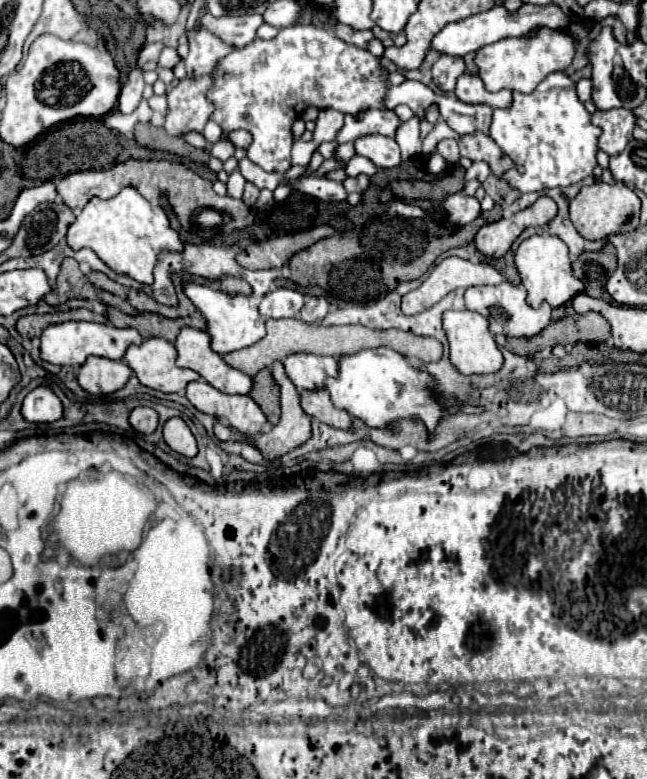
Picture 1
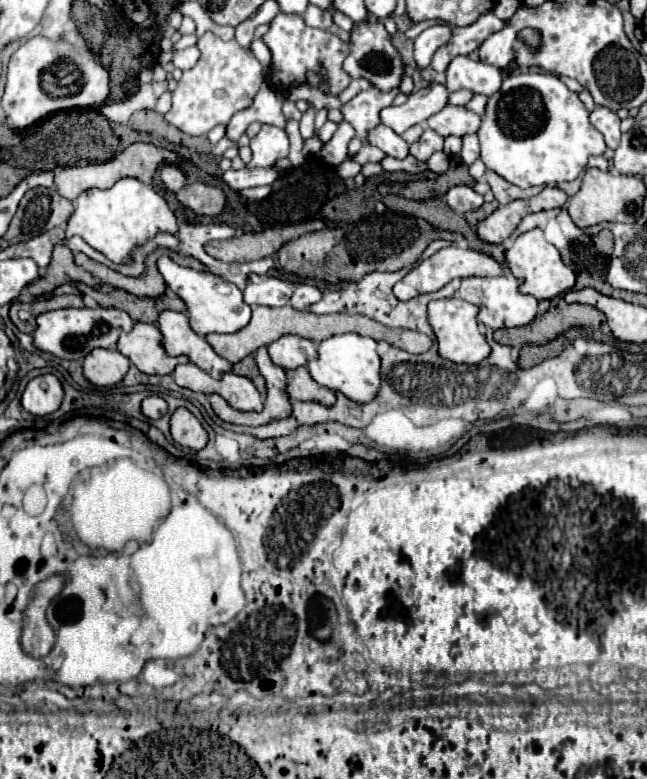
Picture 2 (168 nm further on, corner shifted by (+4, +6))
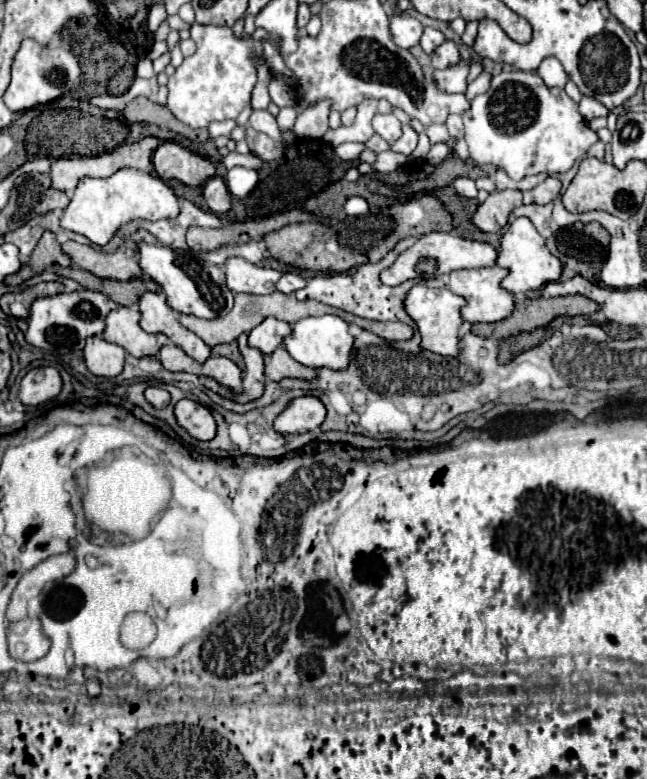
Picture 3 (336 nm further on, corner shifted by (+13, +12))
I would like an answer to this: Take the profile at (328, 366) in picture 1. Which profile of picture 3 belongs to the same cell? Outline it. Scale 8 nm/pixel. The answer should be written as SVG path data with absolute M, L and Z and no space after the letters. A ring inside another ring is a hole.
M274 317L264 319L258 327L254 327L248 335L248 345L260 349L264 355L272 353L272 349L280 347L284 343L284 337L292 333L292 327L284 321L278 321Z

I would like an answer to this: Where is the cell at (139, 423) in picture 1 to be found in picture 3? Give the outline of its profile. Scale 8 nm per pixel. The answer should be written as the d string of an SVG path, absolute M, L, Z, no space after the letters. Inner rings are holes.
M148 387L148 389L144 391L144 397L146 397L146 401L148 401L152 407L156 407L156 409L162 409L162 407L166 407L166 405L170 403L168 391L164 391L164 389L160 389L160 387Z

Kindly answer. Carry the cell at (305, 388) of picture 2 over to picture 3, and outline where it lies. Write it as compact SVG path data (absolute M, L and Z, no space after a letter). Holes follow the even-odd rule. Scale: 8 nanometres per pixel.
M278 347L272 355L264 357L264 365L266 365L266 377L274 383L286 379L286 377L296 377L296 379L304 379L304 381L314 381L316 379L316 371L300 365L298 361L292 361L292 357L288 357L288 351L284 347Z

